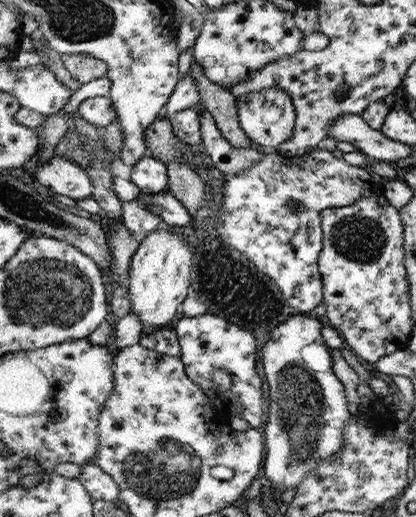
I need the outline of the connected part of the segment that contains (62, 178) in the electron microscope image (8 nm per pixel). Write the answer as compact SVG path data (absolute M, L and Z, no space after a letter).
M56 154L43 165L35 162L30 171L47 189L57 195L70 197L76 202L92 197L96 190L85 167L75 162L73 158L61 154Z

